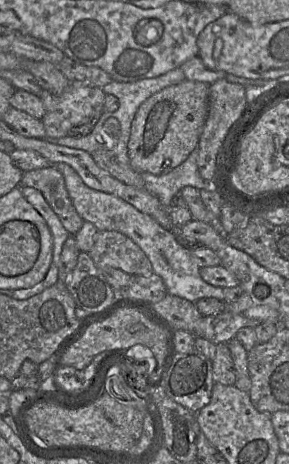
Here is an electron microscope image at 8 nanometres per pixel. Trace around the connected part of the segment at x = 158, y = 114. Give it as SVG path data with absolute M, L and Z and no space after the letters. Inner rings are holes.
M184 80L146 99L132 121L128 142L130 166L137 172L167 174L184 162L198 145L207 117L210 84Z

